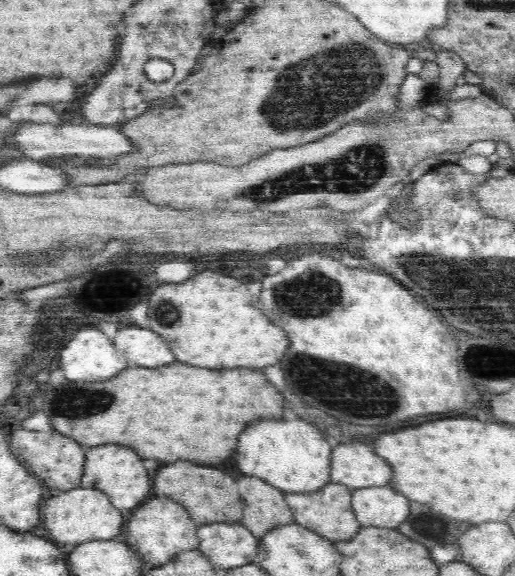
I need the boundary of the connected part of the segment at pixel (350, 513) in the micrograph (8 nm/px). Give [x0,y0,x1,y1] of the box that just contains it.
[283,482,363,541]

